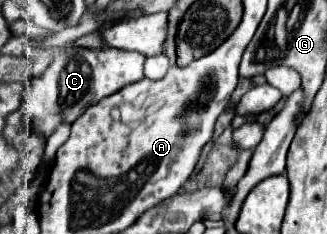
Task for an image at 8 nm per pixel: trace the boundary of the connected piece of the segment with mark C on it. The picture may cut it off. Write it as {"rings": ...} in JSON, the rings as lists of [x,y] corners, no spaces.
{"rings":[[[67,46],[51,60],[51,64],[41,76],[25,82],[25,94],[19,108],[23,112],[25,130],[31,134],[39,134],[47,140],[57,126],[73,124],[89,106],[97,104],[105,96],[115,94],[123,86],[141,80],[143,62],[145,56],[137,52],[121,52],[115,48],[101,50]]]}

